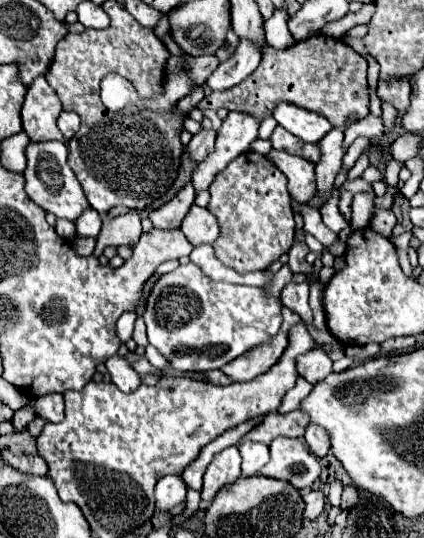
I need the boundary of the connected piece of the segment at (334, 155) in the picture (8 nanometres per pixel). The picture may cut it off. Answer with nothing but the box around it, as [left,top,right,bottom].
[315,116,355,197]

